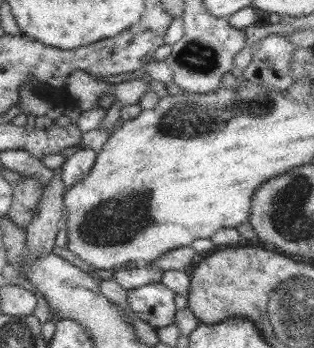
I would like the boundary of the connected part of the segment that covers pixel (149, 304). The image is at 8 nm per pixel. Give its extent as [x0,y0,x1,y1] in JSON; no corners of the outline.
[128,281,177,328]

